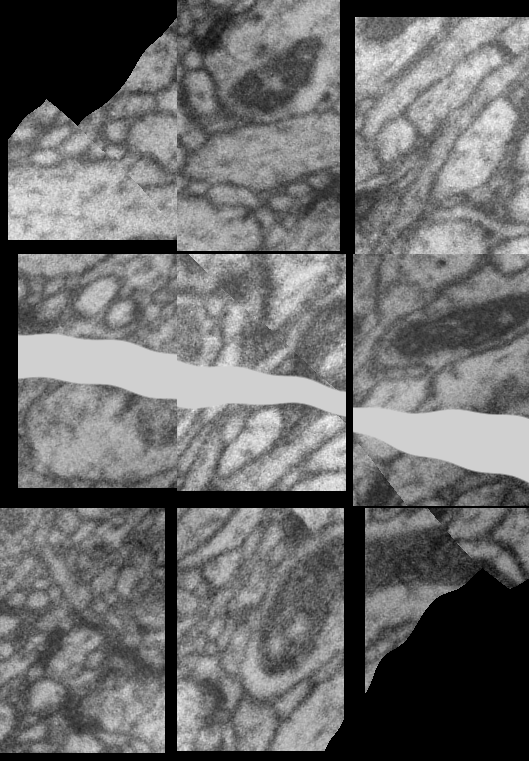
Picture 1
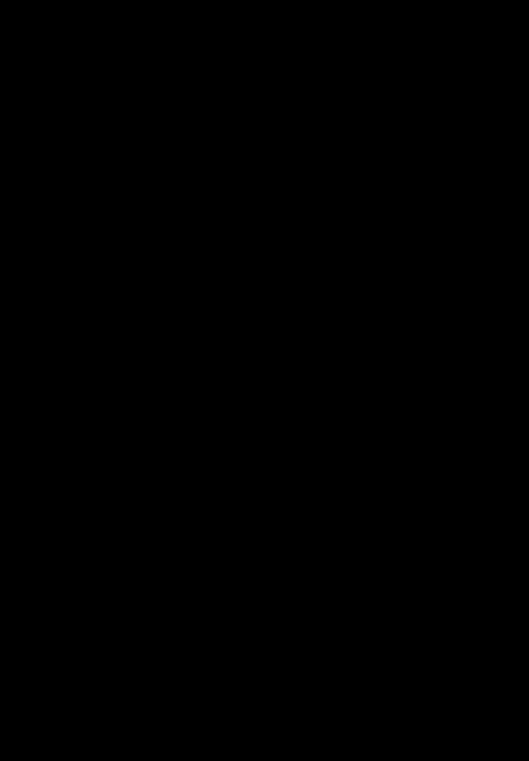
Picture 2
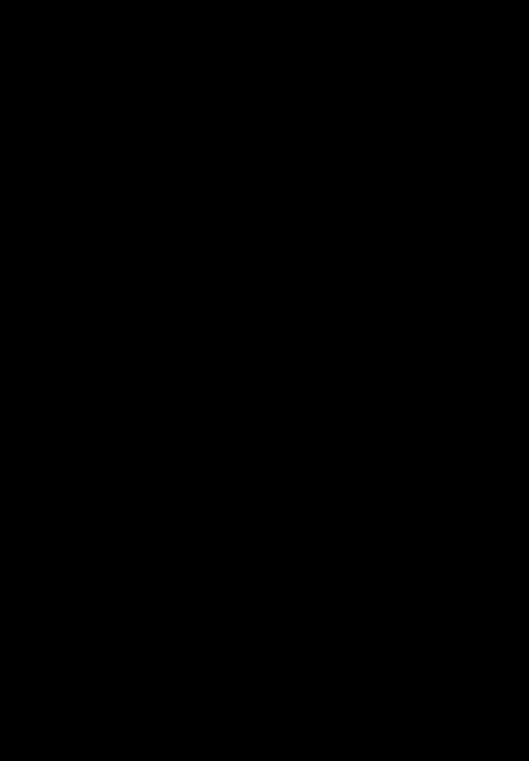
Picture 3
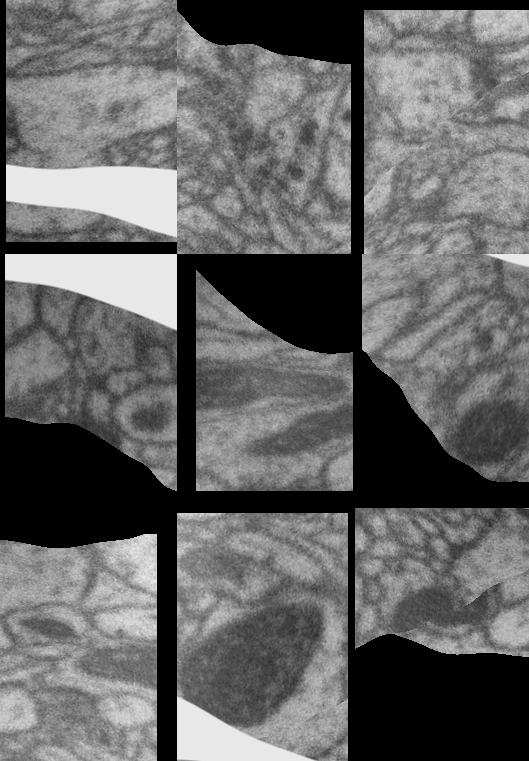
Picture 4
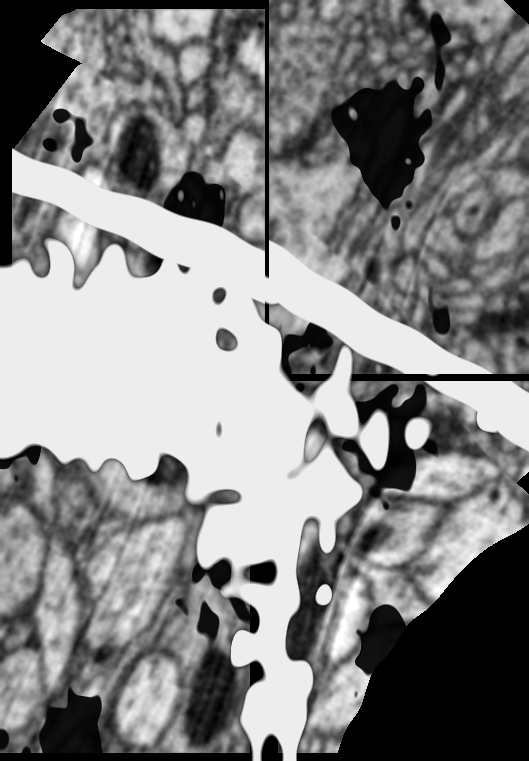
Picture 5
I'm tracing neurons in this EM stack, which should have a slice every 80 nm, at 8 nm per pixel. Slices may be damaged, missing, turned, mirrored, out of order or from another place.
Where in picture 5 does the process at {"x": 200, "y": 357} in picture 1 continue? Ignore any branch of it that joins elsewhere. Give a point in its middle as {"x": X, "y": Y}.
{"x": 289, "y": 205}

